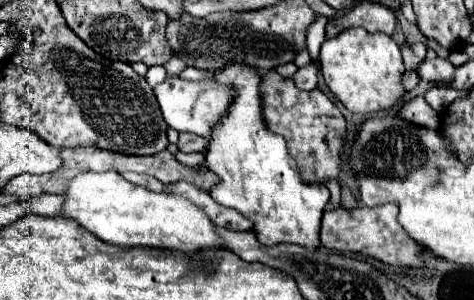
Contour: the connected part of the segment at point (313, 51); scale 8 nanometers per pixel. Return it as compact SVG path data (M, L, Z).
M317 17L313 21L313 25L307 29L307 51L311 55L311 59L315 61L315 65L319 65L319 47L325 41L325 25L327 25L327 17Z

